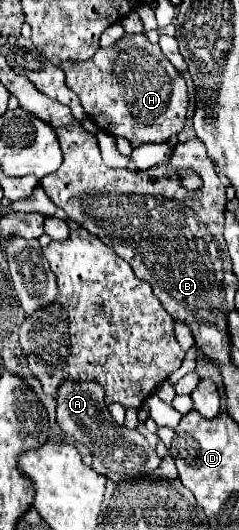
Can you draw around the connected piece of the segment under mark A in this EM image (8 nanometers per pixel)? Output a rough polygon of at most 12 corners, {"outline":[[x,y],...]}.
{"outline":[[61,381],[57,423],[121,483],[161,459],[115,423],[101,383]]}

